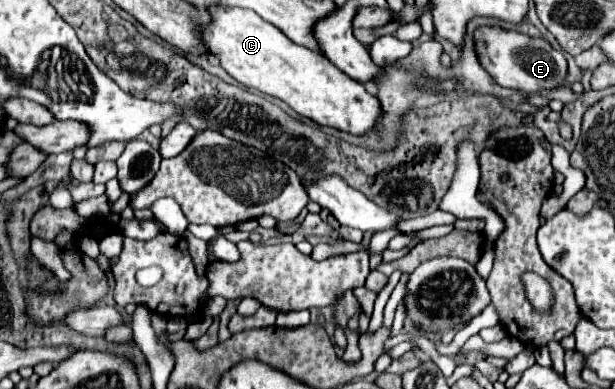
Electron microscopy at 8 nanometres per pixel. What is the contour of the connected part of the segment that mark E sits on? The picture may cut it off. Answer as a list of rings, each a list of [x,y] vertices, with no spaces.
[[[479,28],[475,32],[475,46],[481,66],[493,76],[493,80],[505,88],[515,88],[527,94],[559,90],[567,78],[567,60],[543,38],[529,38],[519,32],[507,32],[501,28]]]

